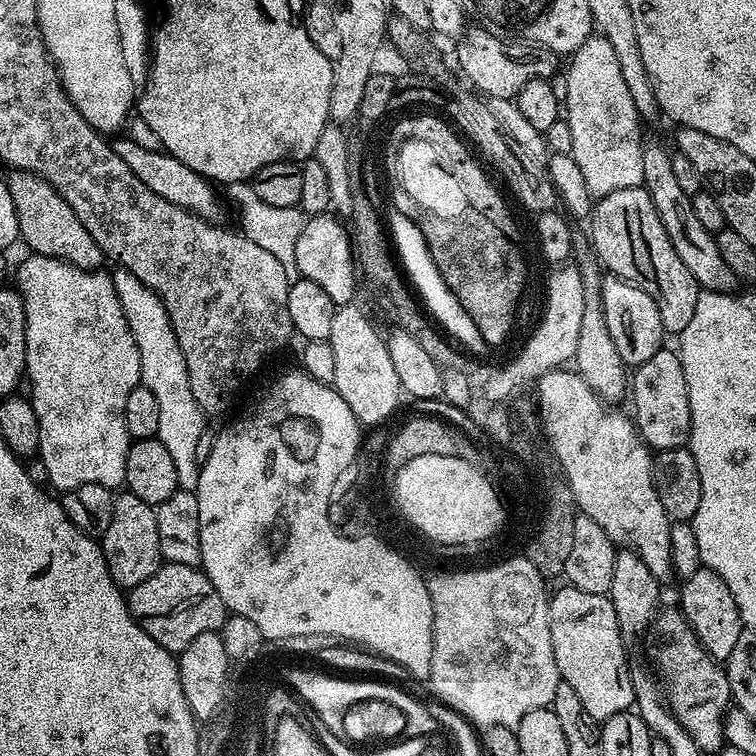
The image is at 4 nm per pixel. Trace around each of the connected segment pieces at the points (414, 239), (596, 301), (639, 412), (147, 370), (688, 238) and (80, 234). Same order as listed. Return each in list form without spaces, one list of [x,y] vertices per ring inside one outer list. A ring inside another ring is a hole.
[[[391,209],[389,213],[389,216],[386,216],[386,224],[393,249],[405,277],[423,302],[425,311],[434,320],[436,318],[435,323],[455,343],[460,342],[469,351],[466,351],[469,355],[478,358],[485,357],[490,350],[488,343],[479,333],[478,326],[471,321],[470,314],[466,313],[462,304],[458,302],[458,298],[454,297],[453,291],[446,286],[446,282],[443,281],[442,276],[438,273],[438,268],[434,265],[434,260],[430,256],[429,248],[426,246],[425,239],[417,224],[396,209]]]
[[[582,257],[578,260],[580,272],[584,284],[584,315],[582,317],[582,326],[578,337],[578,348],[574,354],[574,368],[584,382],[595,393],[598,393],[601,399],[610,402],[618,399],[628,386],[628,374],[626,365],[618,355],[618,350],[614,346],[614,340],[610,337],[610,330],[606,328],[605,314],[601,308],[601,282],[603,280],[602,272],[595,257]]]
[[[661,350],[654,354],[654,358],[646,358],[646,362],[635,365],[633,372],[630,376],[631,415],[640,439],[656,452],[685,447],[688,435],[692,433],[690,394],[686,390],[686,374],[679,355],[675,351]]]
[[[117,267],[115,271],[111,273],[114,290],[118,294],[118,302],[122,302],[122,314],[126,314],[126,322],[130,322],[130,334],[134,334],[134,342],[138,342],[140,382],[158,401],[158,434],[155,439],[166,446],[174,461],[174,470],[178,470],[179,491],[195,492],[200,464],[195,461],[194,450],[206,427],[206,417],[198,402],[194,402],[194,394],[190,394],[186,358],[182,358],[182,350],[178,350],[178,338],[174,338],[166,306],[162,306],[158,294],[154,294],[154,290],[147,288],[125,268]]]
[[[645,143],[642,150],[642,174],[642,187],[650,194],[654,210],[658,210],[658,218],[662,218],[662,226],[666,226],[666,234],[670,234],[670,242],[674,242],[674,250],[678,250],[678,258],[682,258],[686,270],[694,274],[701,289],[710,292],[732,292],[738,284],[736,276],[730,266],[726,266],[713,232],[698,223],[698,217],[694,215],[692,197],[686,194],[686,190],[682,190],[682,186],[678,186],[669,149],[664,149],[660,144]]]
[[[12,170],[7,173],[8,185],[10,186],[10,198],[14,198],[14,210],[18,210],[18,230],[22,244],[28,247],[29,253],[37,256],[49,256],[70,262],[79,268],[91,268],[93,270],[105,263],[106,257],[98,242],[90,238],[86,226],[78,222],[74,210],[46,182],[41,176],[35,176],[33,172],[21,172]]]

